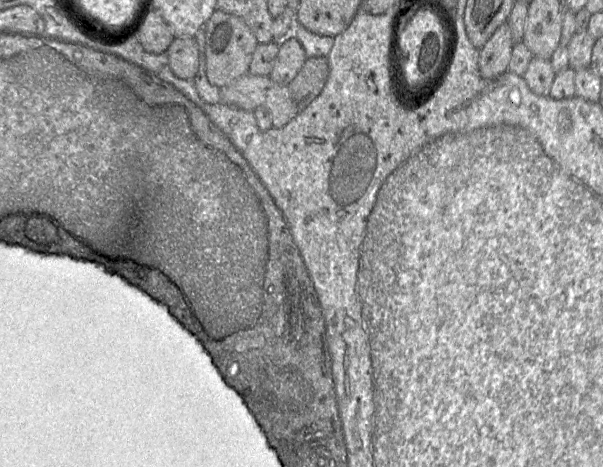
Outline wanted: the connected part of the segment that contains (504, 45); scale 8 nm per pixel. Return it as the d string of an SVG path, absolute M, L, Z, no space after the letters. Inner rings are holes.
M508 22L500 25L480 49L479 72L487 79L496 78L507 70L511 60L514 40Z

